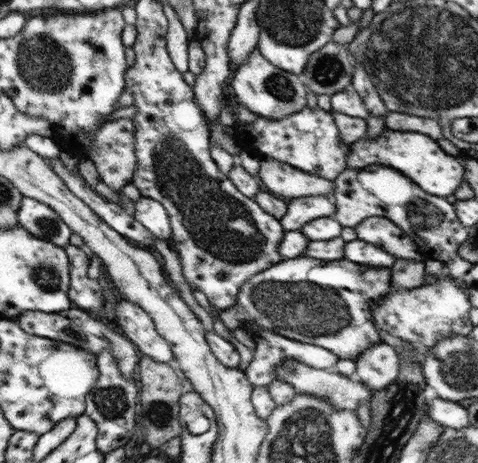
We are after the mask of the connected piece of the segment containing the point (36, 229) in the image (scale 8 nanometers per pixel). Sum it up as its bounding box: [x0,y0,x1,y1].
[19,197,70,246]

